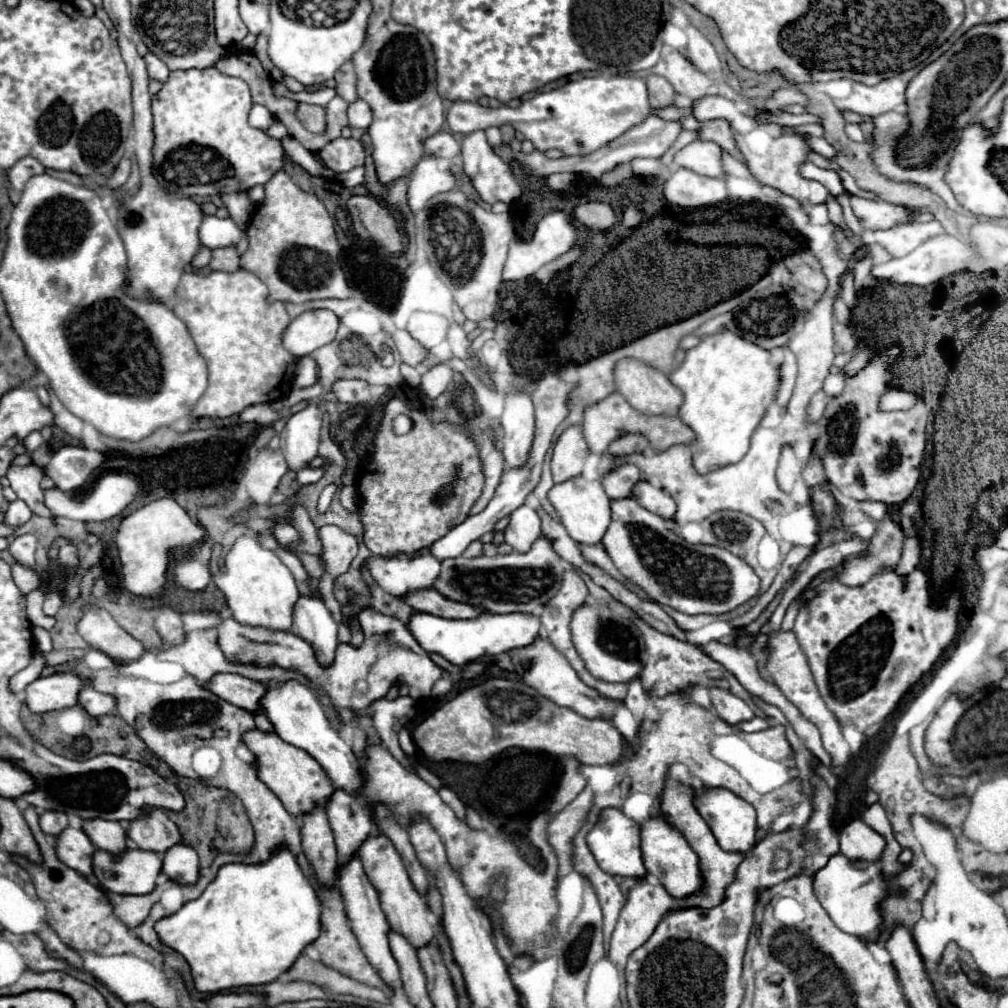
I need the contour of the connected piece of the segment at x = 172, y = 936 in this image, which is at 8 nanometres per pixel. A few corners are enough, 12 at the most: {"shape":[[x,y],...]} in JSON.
{"shape":[[279,846],[155,924],[199,992],[277,980],[321,930]]}

